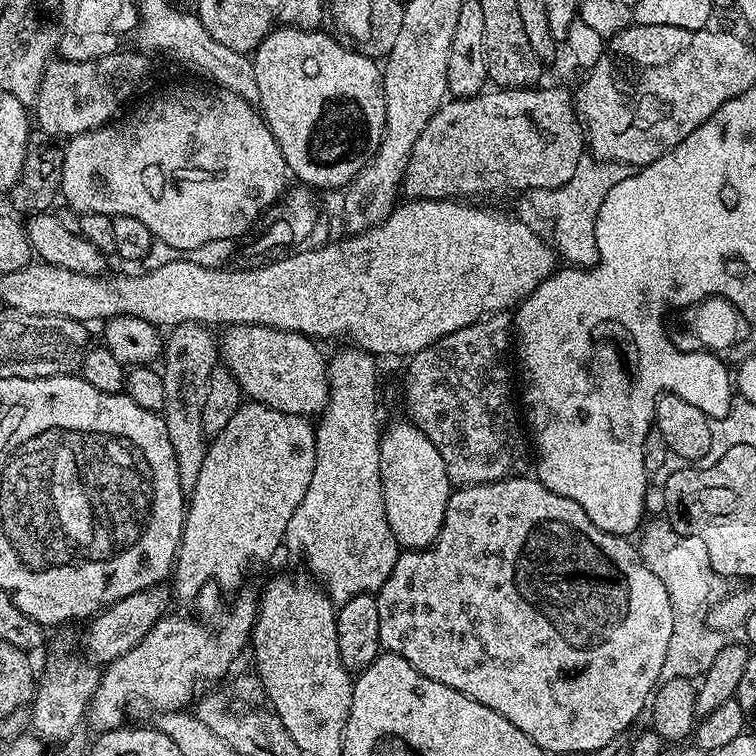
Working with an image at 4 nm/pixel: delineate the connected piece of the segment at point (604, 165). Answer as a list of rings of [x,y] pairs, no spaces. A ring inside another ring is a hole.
[[[584,153],[579,158],[579,166],[574,170],[574,178],[550,191],[533,189],[528,198],[533,212],[552,226],[553,245],[559,255],[569,265],[575,267],[592,267],[596,264],[599,252],[596,246],[596,222],[598,212],[606,194],[626,178],[633,176],[635,165],[614,163],[612,161],[599,161],[591,153]]]

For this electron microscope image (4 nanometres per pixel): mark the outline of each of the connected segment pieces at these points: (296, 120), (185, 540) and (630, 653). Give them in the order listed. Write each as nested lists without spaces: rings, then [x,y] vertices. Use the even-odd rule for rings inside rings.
[[[276,26],[251,57],[254,78],[258,78],[259,111],[282,150],[289,173],[312,190],[343,189],[351,184],[352,179],[372,161],[372,155],[384,137],[386,124],[381,65],[373,57],[363,56],[332,36],[327,36],[324,30]]]
[[[255,402],[241,403],[240,408],[226,422],[226,426],[209,443],[208,453],[202,462],[202,474],[198,474],[198,482],[190,489],[190,499],[186,504],[186,515],[184,518],[184,529],[180,539],[180,551],[176,553],[176,563],[174,565],[174,581],[176,580],[176,592],[182,599],[188,602],[195,601],[196,595],[202,590],[202,586],[214,583],[221,590],[236,588],[244,580],[244,575],[248,572],[251,564],[260,564],[263,560],[268,560],[285,543],[284,535],[286,526],[290,526],[290,518],[294,518],[294,510],[306,498],[306,490],[310,490],[310,478],[314,478],[314,466],[316,465],[316,429],[305,417],[295,416],[279,412],[273,408],[268,408],[264,404]]]
[[[527,475],[512,476],[508,480],[499,480],[489,484],[460,486],[453,491],[452,496],[446,502],[446,518],[442,522],[442,530],[438,534],[435,544],[432,544],[429,548],[401,551],[394,562],[394,570],[390,574],[390,578],[386,578],[386,582],[380,587],[380,591],[375,593],[376,605],[378,606],[380,647],[385,652],[393,652],[402,658],[406,658],[406,662],[410,662],[414,666],[414,670],[426,674],[426,678],[434,678],[434,682],[442,682],[478,702],[482,702],[482,706],[490,706],[490,710],[502,714],[502,718],[514,722],[514,726],[518,726],[518,730],[522,730],[522,734],[526,734],[526,738],[530,738],[538,747],[543,748],[545,753],[560,752],[560,754],[566,754],[570,750],[578,750],[582,754],[588,754],[588,752],[596,754],[599,753],[601,748],[609,747],[613,743],[611,740],[615,736],[622,735],[639,718],[640,711],[643,708],[645,711],[649,707],[650,697],[655,693],[666,672],[664,666],[666,650],[670,650],[670,638],[676,634],[674,630],[676,615],[670,606],[670,594],[666,594],[666,586],[662,586],[660,579],[645,566],[644,557],[640,555],[637,545],[631,544],[633,542],[631,539],[615,536],[606,530],[598,530],[598,526],[594,526],[594,522],[590,522],[590,518],[586,518],[586,510],[582,510],[582,506],[578,506],[578,502],[574,502],[570,498],[562,498],[562,494],[554,494],[546,485],[540,483],[539,479],[528,479]]]

